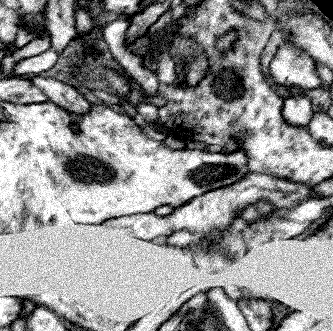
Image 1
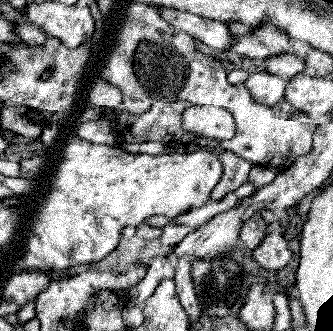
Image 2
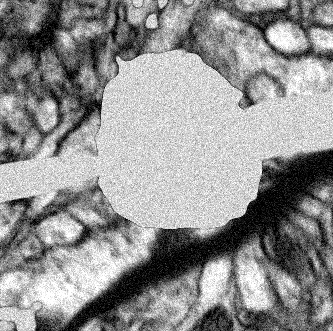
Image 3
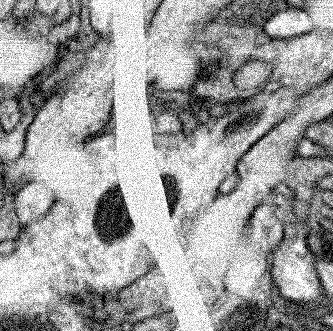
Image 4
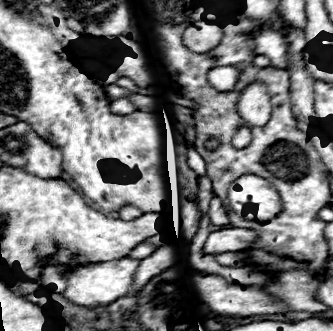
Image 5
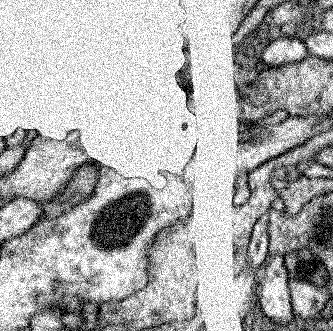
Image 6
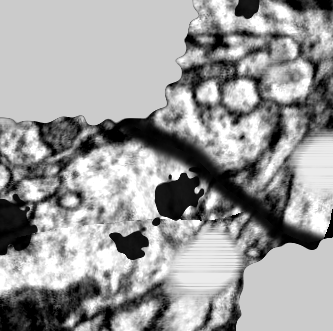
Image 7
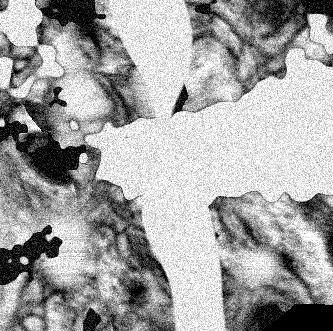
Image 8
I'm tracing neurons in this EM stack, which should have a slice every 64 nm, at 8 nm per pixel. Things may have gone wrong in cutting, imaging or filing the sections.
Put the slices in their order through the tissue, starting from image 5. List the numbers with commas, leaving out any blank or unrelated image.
5, 8, 2, 7, 1, 3, 4, 6

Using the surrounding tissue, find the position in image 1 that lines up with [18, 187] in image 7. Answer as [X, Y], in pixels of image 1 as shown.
[52, 81]

